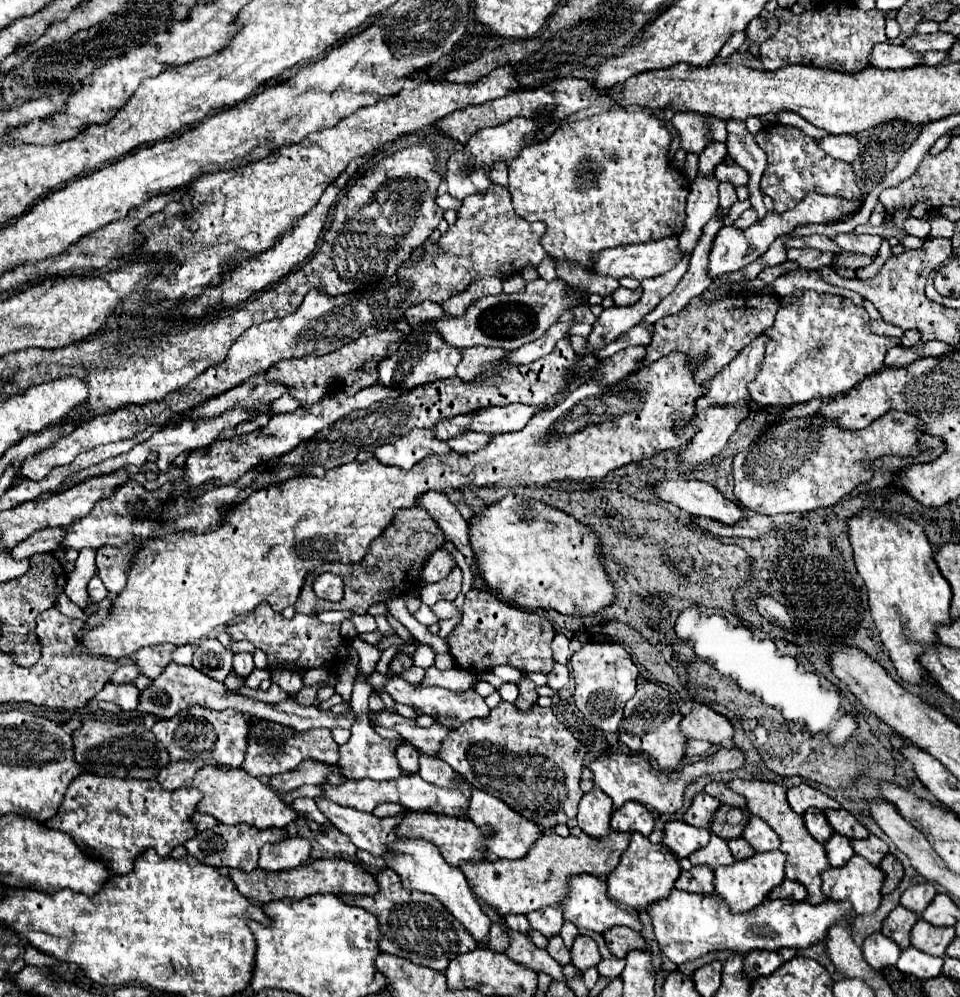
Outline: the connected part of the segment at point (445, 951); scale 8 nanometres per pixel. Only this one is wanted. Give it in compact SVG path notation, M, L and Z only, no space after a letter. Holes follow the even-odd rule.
M390 870L376 876L376 880L380 884L378 896L372 898L372 896L348 896L346 894L340 898L346 904L360 906L378 918L380 930L382 930L382 936L380 936L382 952L394 954L394 956L406 958L414 964L428 966L428 968L442 972L448 968L452 956L472 952L478 946L476 940L472 940L472 936L468 936L466 928L444 906L440 906L440 900L436 900L436 896L404 888L400 882L400 876L396 876L396 872L390 872ZM386 874L390 874L390 882L388 882Z

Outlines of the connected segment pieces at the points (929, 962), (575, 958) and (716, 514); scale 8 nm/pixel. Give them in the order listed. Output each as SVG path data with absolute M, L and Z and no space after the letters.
M908 946L906 950L902 950L900 958L898 958L898 970L904 972L904 974L916 976L920 980L940 976L942 974L942 964L944 964L944 958L924 954L924 952L916 950L914 946Z
M578 934L574 940L574 946L572 946L572 964L578 970L586 970L590 966L596 966L600 962L600 958L602 956L598 952L596 942L590 936Z
M678 478L678 480L660 480L656 484L650 484L650 488L654 488L660 500L686 510L690 516L706 516L730 526L736 524L740 518L744 518L742 510L734 502L724 498L708 482Z

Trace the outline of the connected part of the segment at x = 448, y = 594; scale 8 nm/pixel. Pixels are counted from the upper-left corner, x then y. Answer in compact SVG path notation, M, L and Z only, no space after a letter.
M456 566L448 578L436 582L434 586L424 586L422 598L428 598L428 606L432 606L438 600L454 600L460 594L460 588L462 588L462 572Z

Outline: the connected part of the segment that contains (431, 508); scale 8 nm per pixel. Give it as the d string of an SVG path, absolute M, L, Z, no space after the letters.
M424 492L420 500L416 500L416 506L424 508L436 524L440 524L440 530L444 532L446 540L450 540L472 564L472 546L468 538L468 522L460 516L456 506L446 498L442 492Z

